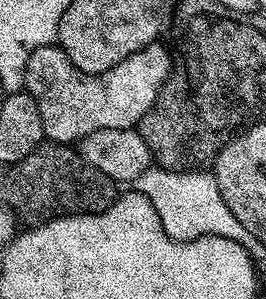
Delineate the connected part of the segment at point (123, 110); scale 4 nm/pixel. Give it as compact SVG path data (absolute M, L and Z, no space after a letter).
M57 44L36 48L36 52L28 56L22 81L25 93L30 94L40 108L43 135L51 142L76 144L84 136L104 128L137 127L158 99L170 74L172 54L163 46L146 46L103 74L80 72Z

